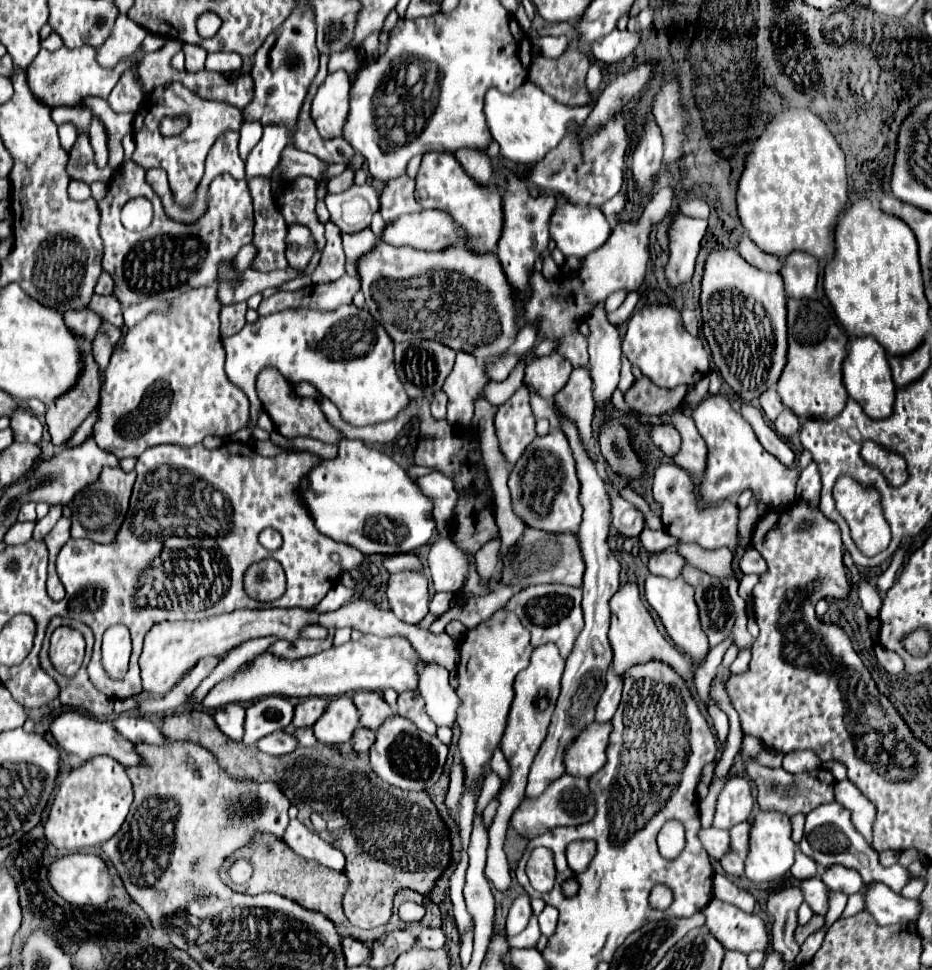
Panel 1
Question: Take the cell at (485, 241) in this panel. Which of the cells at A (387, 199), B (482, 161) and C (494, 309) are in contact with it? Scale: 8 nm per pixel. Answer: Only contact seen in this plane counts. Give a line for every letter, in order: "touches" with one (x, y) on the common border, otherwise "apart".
A: touches (414, 195)
B: touches (468, 173)
C: touches (477, 250)

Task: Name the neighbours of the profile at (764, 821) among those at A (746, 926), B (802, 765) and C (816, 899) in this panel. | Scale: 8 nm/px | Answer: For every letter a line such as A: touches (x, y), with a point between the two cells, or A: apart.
A: apart
B: apart
C: apart

